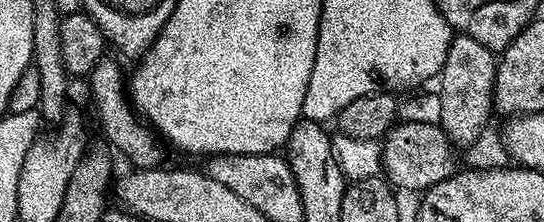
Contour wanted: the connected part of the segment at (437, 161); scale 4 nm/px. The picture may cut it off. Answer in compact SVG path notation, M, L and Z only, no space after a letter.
M408 120L393 124L388 135L383 137L380 150L382 172L388 183L401 193L416 192L415 194L423 194L438 182L455 176L458 171L456 155L457 149L439 123Z

